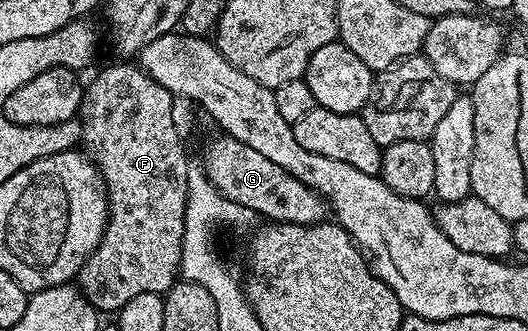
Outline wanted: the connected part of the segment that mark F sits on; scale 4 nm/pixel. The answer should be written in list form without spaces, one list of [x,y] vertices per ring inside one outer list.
[[[118,62],[122,63],[114,63],[111,67],[104,68],[91,83],[88,83],[82,97],[82,105],[80,108],[80,122],[82,124],[80,147],[86,158],[91,159],[98,167],[98,172],[102,175],[102,182],[106,187],[106,199],[110,202],[110,219],[106,223],[102,240],[96,245],[94,252],[86,259],[86,264],[78,270],[76,280],[83,297],[85,297],[88,302],[93,305],[94,310],[99,313],[105,313],[105,311],[116,313],[121,307],[128,305],[128,301],[132,301],[132,297],[136,297],[140,293],[156,293],[157,295],[162,295],[174,286],[176,280],[179,278],[182,265],[184,213],[186,212],[186,194],[188,193],[188,173],[186,172],[188,166],[188,160],[186,160],[187,144],[178,136],[175,127],[172,126],[172,101],[174,100],[174,96],[170,94],[168,89],[164,89],[164,85],[152,81],[152,77],[148,77],[148,73],[133,62]]]

